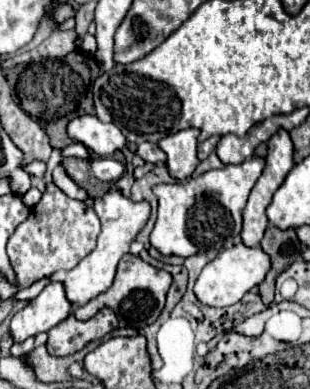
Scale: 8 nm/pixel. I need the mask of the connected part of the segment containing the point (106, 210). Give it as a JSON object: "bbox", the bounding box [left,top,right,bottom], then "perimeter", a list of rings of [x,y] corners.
{"bbox":[63,189,149,307],"perimeter":[[[111,189],[107,191],[103,197],[97,197],[95,199],[95,213],[99,215],[101,219],[101,235],[97,239],[97,247],[77,265],[73,267],[63,285],[65,285],[65,291],[67,291],[67,299],[79,307],[79,305],[85,305],[89,303],[91,299],[95,299],[99,293],[107,291],[111,285],[113,285],[113,279],[115,279],[115,271],[117,271],[117,263],[119,259],[129,253],[129,245],[133,243],[133,239],[137,237],[137,233],[145,227],[147,219],[149,219],[149,203],[147,201],[141,201],[141,203],[135,203],[127,197],[123,197],[119,191]]]}

